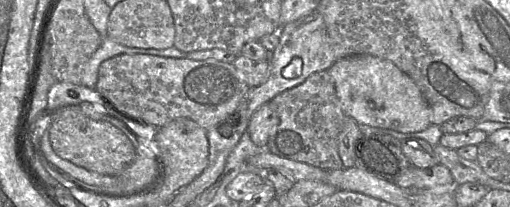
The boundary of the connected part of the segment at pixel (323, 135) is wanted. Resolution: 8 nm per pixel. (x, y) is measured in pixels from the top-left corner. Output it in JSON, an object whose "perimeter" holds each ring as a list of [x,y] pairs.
{"perimeter":[[[328,70],[311,74],[303,83],[276,95],[270,102],[272,103],[272,108],[278,114],[279,124],[271,133],[266,144],[269,152],[325,170],[340,170],[344,168],[338,152],[338,136],[347,116],[337,97],[334,80]]]}

